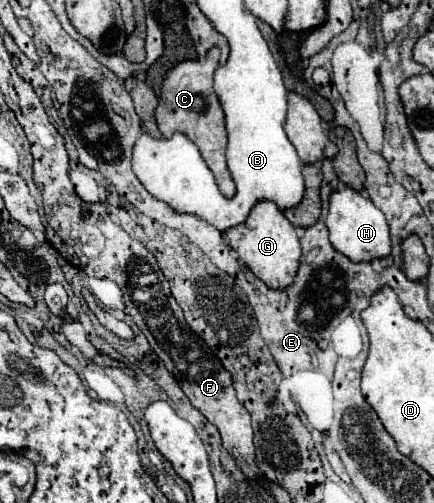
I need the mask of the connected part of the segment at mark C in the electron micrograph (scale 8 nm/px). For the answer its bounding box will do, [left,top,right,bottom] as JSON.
[155,46,235,198]

